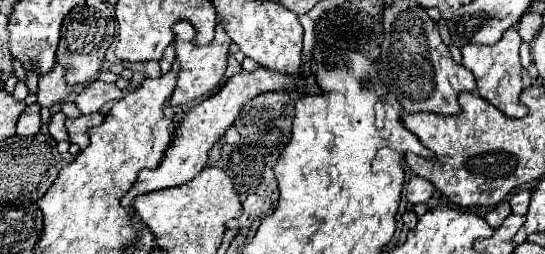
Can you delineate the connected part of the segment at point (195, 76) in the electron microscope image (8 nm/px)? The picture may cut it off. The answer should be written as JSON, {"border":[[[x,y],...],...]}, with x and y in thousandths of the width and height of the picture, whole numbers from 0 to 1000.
{"border":[[[400,67],[400,98],[396,98],[396,138],[393,138],[393,161],[378,185],[363,185],[356,169],[360,154],[360,122],[352,106],[349,83],[334,75],[319,98],[319,185],[323,185],[323,224],[330,240],[330,280],[327,280],[327,327],[323,327],[323,350],[312,382],[312,406],[316,421],[323,413],[338,413],[345,398],[356,398],[356,390],[374,390],[374,382],[385,382],[407,327],[407,303],[411,303],[411,280],[415,280],[415,240],[418,240],[418,185],[426,169],[426,154],[415,138],[411,122],[411,98],[415,98],[415,75],[404,75]]]}

